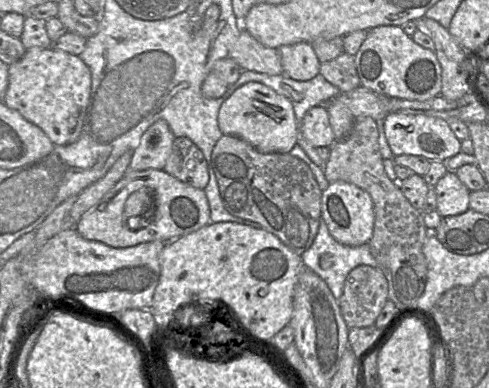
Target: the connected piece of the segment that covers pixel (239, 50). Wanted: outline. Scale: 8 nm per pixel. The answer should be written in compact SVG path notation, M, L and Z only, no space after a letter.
M242 28L229 53L229 57L232 58L242 70L267 75L282 74L282 64L278 50L265 47Z

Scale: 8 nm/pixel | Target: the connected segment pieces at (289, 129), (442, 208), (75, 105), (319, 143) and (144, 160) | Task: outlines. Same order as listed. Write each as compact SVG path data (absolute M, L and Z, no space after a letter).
M262 83L238 87L220 106L217 121L222 134L237 136L262 153L289 153L297 144L298 124L291 102Z
M447 171L434 186L436 210L442 217L464 213L469 209L469 189L454 171Z
M34 47L8 68L4 104L35 124L54 145L74 143L80 136L91 92L91 72L77 55L61 50Z
M326 105L314 106L307 110L299 125L299 134L315 148L330 148L334 144Z
M163 119L157 120L144 132L139 145L133 150L128 170L163 170L174 140L168 123Z

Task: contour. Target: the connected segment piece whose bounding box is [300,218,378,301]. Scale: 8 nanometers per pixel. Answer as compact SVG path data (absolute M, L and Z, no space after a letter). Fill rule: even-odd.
M321 218L317 235L311 247L300 255L306 268L315 272L323 279L331 290L333 296L338 301L343 294L345 280L355 267L368 265L378 267L378 263L370 252L368 244L356 247L349 247L338 243L329 233L326 224Z

